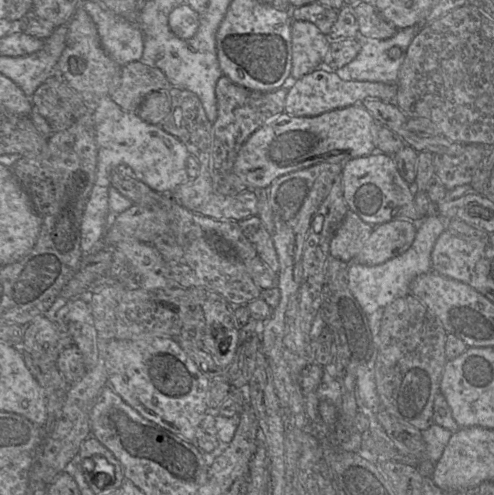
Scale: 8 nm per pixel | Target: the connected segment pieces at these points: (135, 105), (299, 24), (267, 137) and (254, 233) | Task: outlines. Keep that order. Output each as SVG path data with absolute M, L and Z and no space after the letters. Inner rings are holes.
M133 61L122 66L119 83L109 90L108 96L122 109L137 112L144 98L151 92L169 92L171 87L160 69L150 67L141 61Z
M293 20L291 24L292 69L291 77L297 80L322 65L330 39L313 23Z
M357 103L318 116L292 116L285 111L261 126L240 148L234 173L248 189L266 189L278 177L329 162L341 163L376 152L375 127L371 113Z
M258 215L239 221L240 228L252 243L257 255L275 273L279 270L279 260L271 234L265 228Z

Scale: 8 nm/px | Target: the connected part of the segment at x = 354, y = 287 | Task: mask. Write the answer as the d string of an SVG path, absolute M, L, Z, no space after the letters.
M432 213L432 214L429 214L427 215L425 218L422 219L421 222L418 223L418 229L417 229L417 233L416 233L416 236L415 236L415 239L413 241L413 244L411 245L411 247L406 251L404 252L403 254L395 257L395 258L392 258L382 264L379 264L379 265L373 265L373 266L369 266L369 265L363 265L363 264L360 264L356 261L351 261L349 263L349 266L348 266L348 273L347 273L347 282L348 282L348 287L351 291L351 293L354 295L354 297L357 299L357 301L359 302L360 306L362 307L366 317L367 317L367 320L369 322L369 326L370 326L370 330L371 330L371 333L372 333L372 338L373 338L373 352L372 352L372 356L374 354L374 349L376 350L379 350L380 348L380 326L381 326L381 320L382 320L382 316L383 316L383 313L384 313L384 310L385 308L387 307L387 305L389 305L391 302L393 302L394 300L396 300L397 298L399 297L403 297L405 295L407 295L409 292L410 292L410 284L411 282L419 275L422 275L422 274L425 274L425 273L428 273L431 271L432 269L432 261L431 261L431 254L432 254L432 250L434 248L434 245L438 239L438 237L442 234L442 232L444 230L447 229L447 221L445 219L443 219L440 215L436 214L436 213Z

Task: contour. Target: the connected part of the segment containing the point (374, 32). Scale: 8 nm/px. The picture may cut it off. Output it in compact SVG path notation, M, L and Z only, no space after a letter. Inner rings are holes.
M363 1L353 6L359 25L361 39L388 39L398 29L387 22L371 1Z

